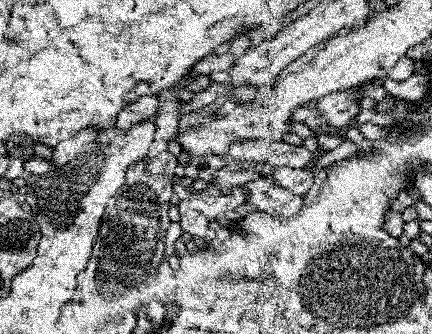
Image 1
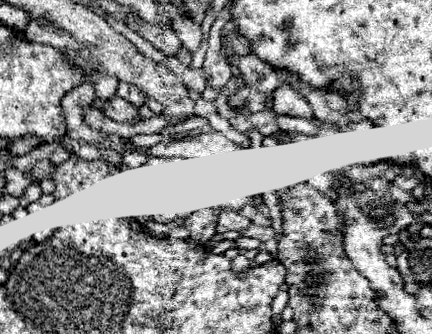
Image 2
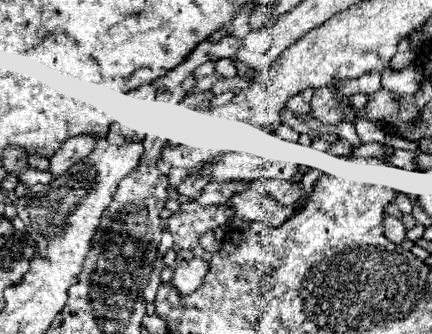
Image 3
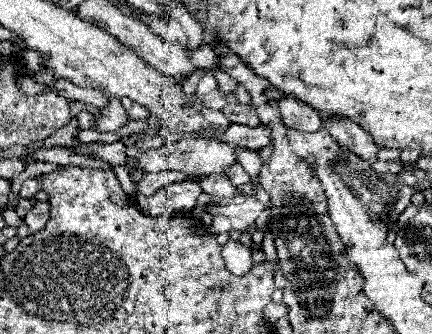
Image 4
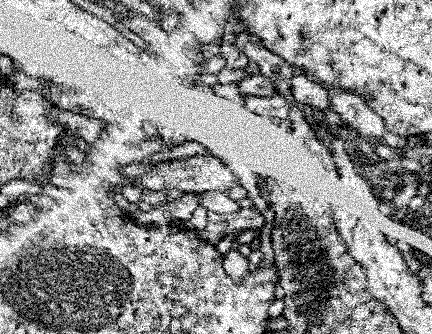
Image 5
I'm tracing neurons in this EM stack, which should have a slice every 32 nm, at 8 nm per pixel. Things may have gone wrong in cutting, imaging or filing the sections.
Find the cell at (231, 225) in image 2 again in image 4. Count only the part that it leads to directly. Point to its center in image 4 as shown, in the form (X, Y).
(219, 186)

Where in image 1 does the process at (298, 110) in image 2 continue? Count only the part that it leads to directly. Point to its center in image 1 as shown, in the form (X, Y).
(143, 108)

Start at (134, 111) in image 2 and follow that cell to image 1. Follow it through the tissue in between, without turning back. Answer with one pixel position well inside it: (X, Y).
(337, 108)

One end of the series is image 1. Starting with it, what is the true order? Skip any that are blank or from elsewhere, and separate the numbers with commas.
1, 3, 4, 5, 2

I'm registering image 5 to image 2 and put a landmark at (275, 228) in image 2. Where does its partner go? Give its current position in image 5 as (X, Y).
(268, 214)

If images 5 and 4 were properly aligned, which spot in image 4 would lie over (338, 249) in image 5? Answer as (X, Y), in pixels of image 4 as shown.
(337, 245)

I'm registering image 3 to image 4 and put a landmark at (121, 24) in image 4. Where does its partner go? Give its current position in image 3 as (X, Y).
(314, 7)

